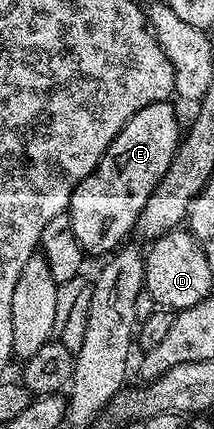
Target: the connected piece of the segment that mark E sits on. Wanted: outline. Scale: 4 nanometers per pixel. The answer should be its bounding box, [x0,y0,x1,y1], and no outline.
[67,101,183,254]

